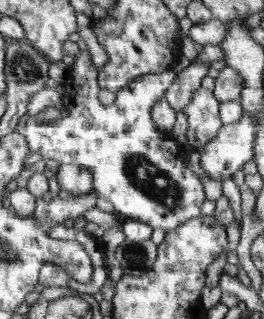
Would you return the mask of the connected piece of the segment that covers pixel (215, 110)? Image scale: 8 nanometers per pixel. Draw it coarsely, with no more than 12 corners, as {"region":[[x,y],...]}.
{"region":[[200,87],[184,109],[191,148],[201,150],[224,126],[221,102]]}

